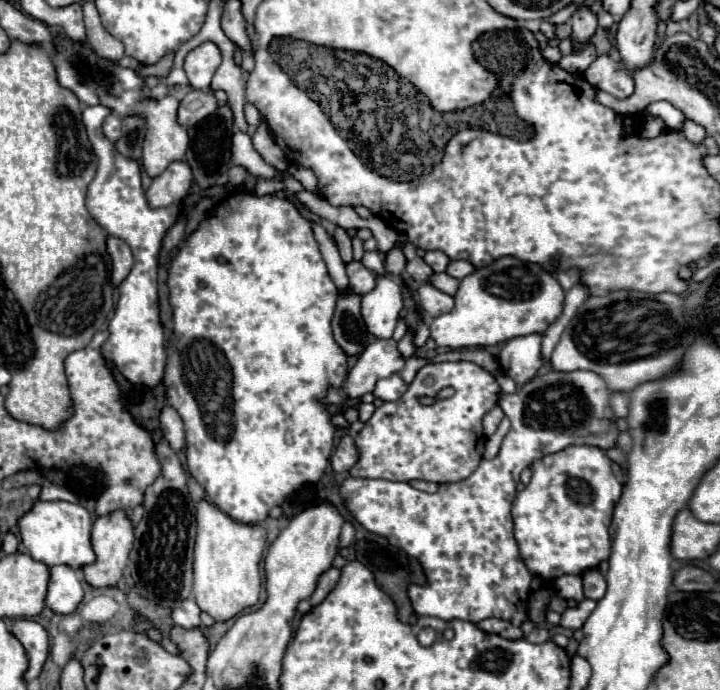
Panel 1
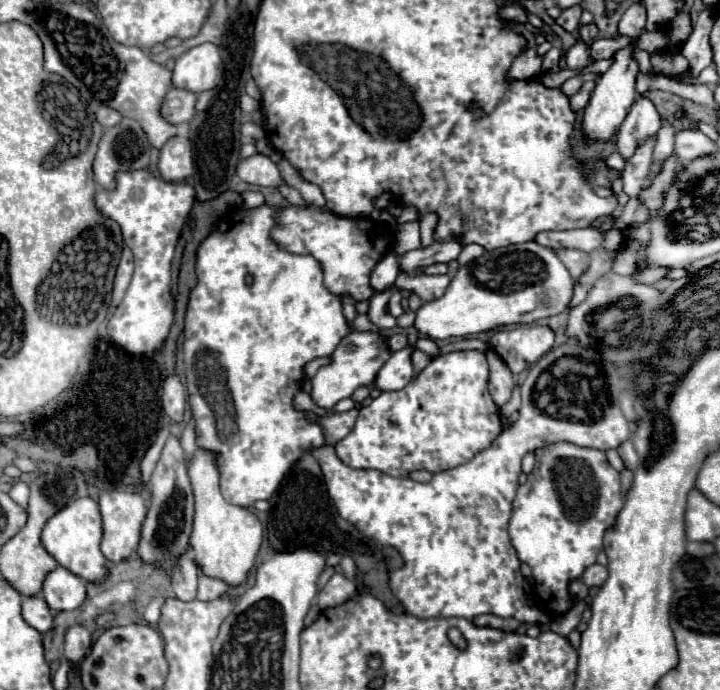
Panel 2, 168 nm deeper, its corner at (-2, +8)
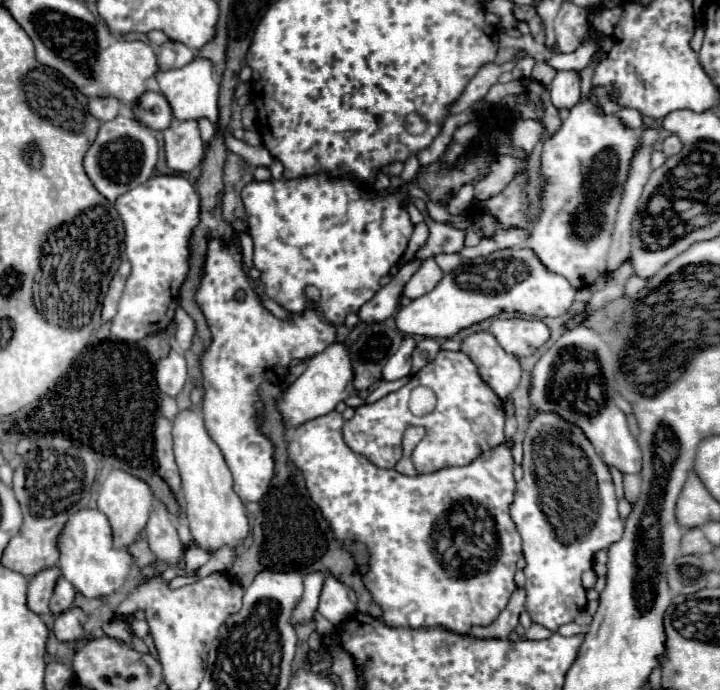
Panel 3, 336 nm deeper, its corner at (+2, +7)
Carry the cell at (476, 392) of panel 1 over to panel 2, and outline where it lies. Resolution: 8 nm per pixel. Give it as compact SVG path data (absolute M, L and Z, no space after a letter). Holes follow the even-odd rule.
M464 350L464 352L450 352L450 354L440 354L440 356L432 358L432 362L408 386L404 386L402 390L396 390L396 392L382 392L368 406L362 406L360 412L358 412L358 418L356 418L356 424L354 424L352 432L344 440L338 442L336 454L350 468L374 468L374 470L380 470L380 472L390 474L390 476L406 476L412 470L440 472L440 470L448 470L448 468L454 468L454 466L460 466L460 464L472 460L480 450L488 448L492 444L492 440L496 436L500 436L500 432L502 432L500 408L494 404L494 400L490 400L490 392L488 392L488 362L486 362L486 356L482 352L478 352L478 350Z

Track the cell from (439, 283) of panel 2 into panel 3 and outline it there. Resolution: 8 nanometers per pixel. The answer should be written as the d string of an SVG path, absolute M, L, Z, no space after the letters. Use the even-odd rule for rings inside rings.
M434 259L424 261L424 265L412 275L412 279L408 281L408 285L404 287L404 295L408 299L416 299L422 297L424 293L430 293L438 283L440 277L444 277L444 273L440 271L440 267L436 265Z

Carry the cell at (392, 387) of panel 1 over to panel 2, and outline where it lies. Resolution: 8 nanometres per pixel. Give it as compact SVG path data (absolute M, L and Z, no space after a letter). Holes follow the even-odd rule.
M412 346L394 352L376 376L376 386L380 390L402 390L412 380Z

